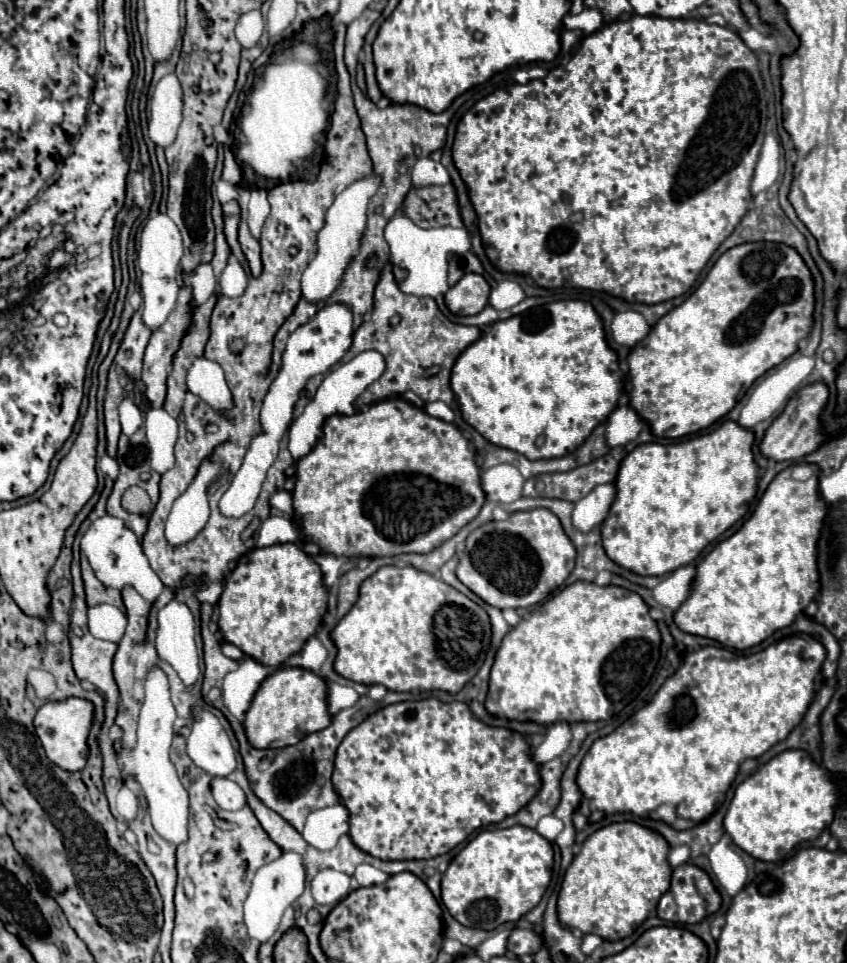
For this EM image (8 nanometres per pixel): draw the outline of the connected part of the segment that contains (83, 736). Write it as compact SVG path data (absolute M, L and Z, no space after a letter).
M70 697L64 701L50 701L42 705L34 717L34 727L46 749L48 759L66 771L80 771L88 759L88 735L92 729L92 717L94 717L94 705L78 697Z

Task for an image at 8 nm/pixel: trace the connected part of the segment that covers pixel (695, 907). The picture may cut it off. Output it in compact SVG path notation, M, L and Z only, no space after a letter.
M684 863L674 869L672 887L658 901L658 917L670 923L700 923L706 917L714 915L720 909L720 905L722 905L722 897L712 885L712 879L708 877L708 873L692 863Z

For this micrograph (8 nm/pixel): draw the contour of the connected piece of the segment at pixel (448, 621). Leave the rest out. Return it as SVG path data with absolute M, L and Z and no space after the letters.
M386 565L362 583L360 599L332 631L332 639L338 647L334 669L350 681L364 685L378 683L390 691L440 689L458 693L482 667L490 649L490 637L490 617L472 599L416 567Z

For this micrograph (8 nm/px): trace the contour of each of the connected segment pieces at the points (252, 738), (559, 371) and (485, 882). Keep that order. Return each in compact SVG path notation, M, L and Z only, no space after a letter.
M284 667L270 673L258 687L250 709L246 711L244 729L250 745L258 749L276 749L298 743L302 737L330 725L326 679L302 667Z
M554 301L554 303L546 303L540 307L532 307L530 311L524 311L520 315L514 315L510 319L504 321L496 321L492 323L478 341L474 341L454 363L452 369L452 389L456 393L456 399L460 403L462 409L462 417L490 443L498 445L498 447L506 447L512 451L518 451L520 455L526 455L526 459L554 459L554 457L562 457L562 455L570 455L570 451L574 451L574 447L578 447L578 443L582 443L582 439L586 439L586 435L590 435L590 431L594 431L596 425L604 423L608 419L608 415L614 411L614 407L618 405L618 399L622 395L622 383L624 383L624 373L618 367L618 355L616 351L608 345L606 341L606 333L604 333L604 323L602 317L596 313L596 309L588 303L588 301Z
M508 827L508 829L494 829L478 833L448 865L442 877L442 901L452 913L466 927L476 929L496 929L502 923L518 921L530 909L534 909L542 895L546 893L554 867L554 849L548 839L544 839L538 831L530 827Z

